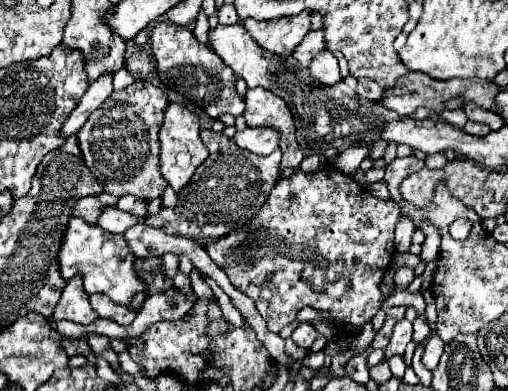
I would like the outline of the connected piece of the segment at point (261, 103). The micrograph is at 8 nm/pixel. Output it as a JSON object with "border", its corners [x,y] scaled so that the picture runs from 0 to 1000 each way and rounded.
{"border":[[[488,225],[480,261],[484,261],[480,302],[488,322],[535,322],[551,332],[551,384],[555,394],[569,394],[557,402],[551,419],[553,440],[559,430],[587,427],[598,391],[587,379],[579,348],[583,338],[579,307],[563,261],[524,225]]]}

